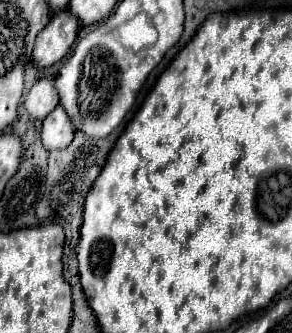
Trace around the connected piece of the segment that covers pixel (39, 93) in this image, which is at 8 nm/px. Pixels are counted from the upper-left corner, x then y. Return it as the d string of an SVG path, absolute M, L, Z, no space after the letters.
M39 79L25 97L25 109L33 119L45 119L59 103L53 79Z

